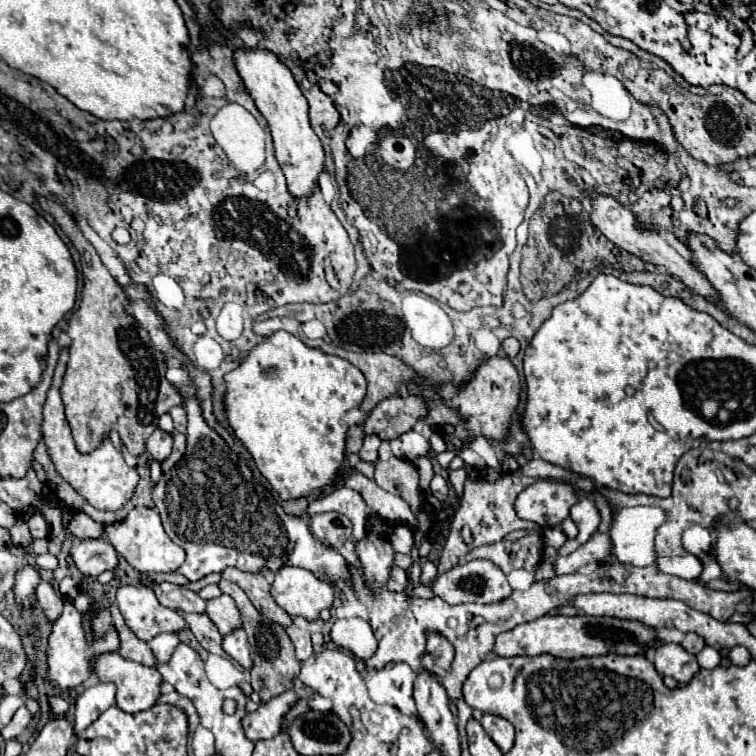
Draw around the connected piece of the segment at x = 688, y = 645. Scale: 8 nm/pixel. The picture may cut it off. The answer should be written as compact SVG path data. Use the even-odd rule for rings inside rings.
M686 633L686 639L682 641L682 647L686 649L686 651L690 651L690 653L700 653L702 649L704 649L704 639L700 637L700 635L696 635L696 633Z

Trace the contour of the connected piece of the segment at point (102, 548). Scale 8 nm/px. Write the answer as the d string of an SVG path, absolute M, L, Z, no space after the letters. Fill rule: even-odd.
M82 539L72 547L72 559L86 577L98 577L102 571L118 567L116 549L106 539Z

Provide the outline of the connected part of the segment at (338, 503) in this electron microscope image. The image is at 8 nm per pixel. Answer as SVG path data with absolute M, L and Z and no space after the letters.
M346 486L336 488L328 495L322 495L314 503L308 504L306 513L312 516L324 511L335 511L350 517L354 525L354 539L360 541L360 537L364 537L370 509L358 491Z

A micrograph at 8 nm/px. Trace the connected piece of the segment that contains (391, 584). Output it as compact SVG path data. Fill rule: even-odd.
M392 567L392 573L390 573L390 577L388 577L386 589L388 589L388 591L398 591L398 593L402 593L402 591L406 589L406 585L408 585L408 575L406 575L406 571L400 569L400 567Z

